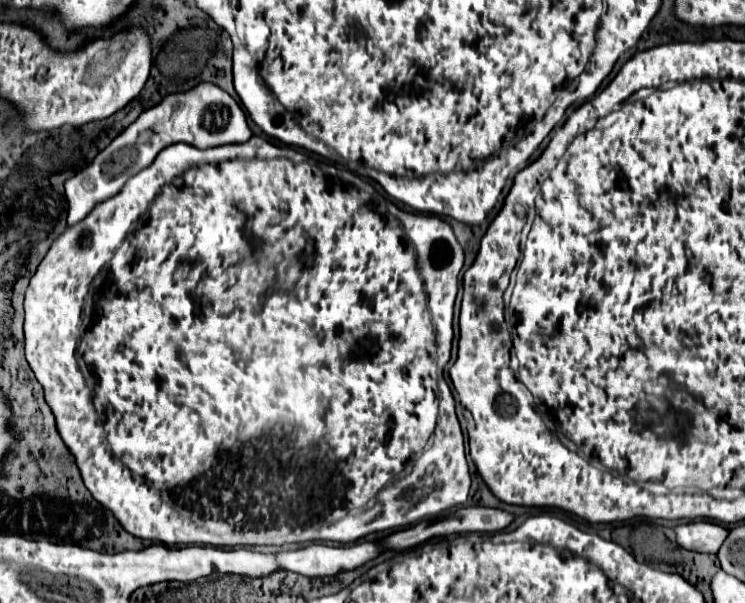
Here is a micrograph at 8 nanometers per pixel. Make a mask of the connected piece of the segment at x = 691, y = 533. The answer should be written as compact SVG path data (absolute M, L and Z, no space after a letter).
M709 520L677 524L673 530L677 534L677 544L681 548L693 550L693 552L711 552L711 554L719 550L719 546L723 544L723 538L727 538L729 534L727 528Z

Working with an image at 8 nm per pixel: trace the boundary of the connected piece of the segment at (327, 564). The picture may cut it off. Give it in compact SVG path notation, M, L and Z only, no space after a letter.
M361 542L353 546L325 546L309 544L299 550L275 554L279 570L291 570L311 578L335 576L341 570L353 570L375 558L381 552L375 542Z

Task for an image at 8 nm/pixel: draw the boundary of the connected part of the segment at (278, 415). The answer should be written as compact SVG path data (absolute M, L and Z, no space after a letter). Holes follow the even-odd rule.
M253 136L253 138L251 138L251 140L247 140L247 142L243 142L243 144L227 144L227 146L217 146L217 148L211 148L211 150L199 150L199 148L193 148L193 146L189 146L189 144L173 144L173 146L169 146L169 148L165 148L165 150L161 150L161 152L159 152L159 156L157 156L157 158L155 158L155 160L153 160L153 164L151 164L151 166L147 166L147 168L145 168L145 170L141 170L141 172L139 172L139 174L135 174L135 176L133 176L133 178L129 178L129 180L127 180L127 184L125 184L125 186L123 186L123 190L121 190L121 192L119 192L119 194L115 194L115 196L113 196L113 198L109 198L109 200L105 200L105 202L101 202L101 204L97 204L97 208L93 208L93 212L91 212L91 214L89 214L89 216L87 216L87 218L85 218L85 220L83 220L83 222L79 222L79 224L75 224L75 226L69 226L69 228L67 228L67 230L65 230L65 232L63 232L63 234L61 234L61 236L59 236L59 238L57 238L57 240L55 240L55 242L53 242L53 246L51 246L51 250L49 250L49 252L47 252L47 256L45 256L45 258L43 258L43 262L41 262L41 264L39 264L39 268L37 268L37 272L35 272L35 276L33 276L33 278L31 278L31 282L29 282L29 288L27 288L27 294L25 294L25 334L27 334L27 340L25 340L25 342L27 342L27 344L25 344L25 348L27 348L27 362L29 362L29 366L31 366L31 368L33 368L33 372L35 372L35 376L37 376L37 380L39 380L39 384L41 384L41 386L43 386L43 390L45 390L45 398L47 398L47 404L49 404L49 406L51 406L51 410L53 410L53 414L55 414L55 420L57 420L57 430L59 430L59 434L61 434L61 438L63 438L63 442L65 442L65 444L67 444L67 448L69 448L69 450L71 450L71 452L73 452L73 456L75 456L75 460L77 460L77 466L79 466L79 470L81 470L81 476L83 476L83 482L85 482L85 486L87 486L87 490L89 490L89 492L91 492L91 494L93 494L93 498L95 498L95 500L97 500L97 502L101 502L101 504L103 504L103 506L105 506L105 508L109 508L109 510L111 510L111 512L113 512L113 516L115 516L115 518L117 518L117 520L119 520L119 524L121 524L121 526L123 526L123 528L125 528L125 530L127 530L127 532L129 532L129 534L133 534L133 536L137 536L137 538L143 538L143 540L153 540L153 542L163 542L163 544L167 544L167 546L177 546L177 544L183 544L183 546L191 546L191 544L197 544L197 546L255 546L255 544L275 544L275 546L281 546L281 544L291 544L291 542L327 542L327 540L329 540L329 542L339 542L339 544L351 544L351 542L357 542L357 540L359 540L359 538L363 538L363 536L367 536L367 534L369 534L369 532L381 532L381 530L391 530L391 528L401 528L401 526L409 526L409 524L417 524L417 522L421 522L421 520L425 520L425 518L433 518L433 516L437 516L437 514L441 514L441 512L443 512L443 510L449 510L449 508L455 508L455 506L461 506L461 504L465 504L465 500L467 500L467 499L468 499L468 496L469 496L469 491L470 491L470 488L471 488L471 474L470 474L470 472L469 472L469 466L468 466L468 463L467 463L467 458L465 458L465 450L463 450L463 434L461 434L461 426L459 426L459 420L457 420L457 416L455 416L455 401L454 401L454 398L453 398L453 395L452 395L452 392L451 392L451 390L450 390L450 388L449 388L449 386L447 386L447 384L445 384L445 385L446 385L446 386L444 386L444 385L443 385L443 384L444 384L444 382L445 382L445 379L444 379L444 376L443 376L443 370L444 370L444 367L445 367L445 366L446 366L446 364L447 364L447 363L448 363L448 361L449 361L449 360L450 360L450 356L451 356L451 342L453 342L453 304L455 304L455 296L457 296L457 290L459 290L459 272L461 272L461 269L462 269L462 268L463 268L463 248L462 248L462 247L461 247L461 246L459 246L459 242L457 242L457 238L455 238L455 234L453 234L453 230L451 230L451 226L449 226L449 224L447 224L447 222L445 222L445 220L441 220L441 218L439 218L439 216L427 216L427 214L415 214L415 212L405 212L405 210L399 210L399 208L397 208L397 206L395 206L395 216L397 216L397 218L399 218L399 220L401 220L401 226L399 226L399 220L397 220L397 218L395 218L395 216L393 216L393 214L389 214L389 210L387 210L387 206L385 206L385 202L387 202L387 200L385 200L385 198L381 198L381 204L379 204L379 194L377 194L377 192L375 192L375 188L373 188L373 186L371 186L371 184L369 184L369 182L367 182L367 180L361 180L361 178L359 178L359 176L357 176L357 174L353 174L353 172L349 172L349 170L339 170L339 168L335 168L335 166L333 166L333 164L327 164L327 162L323 162L323 160L313 160L313 158L311 158L311 160L309 160L309 158L305 158L305 160L303 160L303 156L299 156L299 154L297 154L297 152L293 152L293 150L291 150L291 148L279 148L279 146L275 146L275 144L271 144L271 142L269 142L269 140L267 140L267 139L266 139L266 138L261 138L261 136ZM403 230L405 230L405 234L407 234L407 236L409 236L409 240L411 240L411 242L413 242L413 246L415 246L415 250L411 250L411 242L407 242L407 238L403 238ZM253 232L263 232L263 234L261 234L261 238L259 238L259 246L263 246L263 242L271 242L271 246L263 246L263 248L257 248L257 250L255 250L255 246L251 246L251 242L247 242L247 240L249 240L249 236L251 236L251 234L253 234ZM319 238L321 238L321 242L325 242L325 246L327 246L327 244L329 244L329 246L333 246L333 258L299 258L299 250L307 250L307 246L315 246L315 242L319 242ZM275 242L295 242L295 246L275 246ZM97 302L99 302L99 306L103 306L103 310L99 310L99 314L97 314L97 310L96 310L96 304L95 304L95 303L97 303ZM81 314L91 314L91 315L90 315L90 323L89 323L89 324L85 324L85 323L84 323L84 322L83 322L83 319L82 319L82 317L81 317ZM82 331L83 331L83 334L85 334L85 338L83 338L83 346L81 346L81 352L83 352L83 354L85 354L85 355L83 355L83 354L81 354L81 353L79 353L79 355L82 355L82 356L83 356L83 358L84 358L84 361L85 361L85 363L86 363L86 364L81 364L81 367L80 367L80 370L79 370L79 364L77 364L77 346L78 346L78 343L79 343L79 340L80 340L80 337L81 337L81 332L82 332ZM435 334L436 334L436 346L437 346L437 356L438 356L438 357L437 357L437 364L438 364L438 367L439 367L439 368L441 368L441 369L440 369L440 373L439 373L439 379L438 379L438 394L435 394L435 378L437 378L437 366L435 366ZM437 402L439 402L439 416L437 416L437 428L435 428L435 404L437 404ZM431 430L435 430L435 432L433 432L433 446L431 446L431 448L429 448L429 449L428 449L428 450L426 450L426 451L424 451L424 452L427 452L427 462L429 462L429 466L431 466L431 476L425 476L425 478L427 478L427 486L429 486L429 487L430 487L430 486L431 486L431 484L433 484L433 486L431 486L431 487L435 487L435 488L433 488L433 492L431 492L431 494L429 494L429 496L427 496L427 498L425 498L425 506L415 506L415 508L401 508L401 510L405 510L405 520L389 520L389 518L385 518L385 508L371 508L371 510L363 510L363 512L357 512L357 516L353 516L353 514L351 514L351 516L348 516L348 512L349 512L349 510L353 510L353 508L363 508L363 506L365 506L365 504L367 504L367 502L369 502L369 500L371 500L371 498L373 498L373 496L377 496L377 492L379 492L379 490L381 490L381 488L383 488L383 486L387 486L387 484L389 484L389 482L391 482L391 480L393 480L393 478L395 478L395 476L399 476L399 472L401 472L401 470L403 470L403 466L405 466L405 462L407 462L407 460L409 460L409 458L411 458L411 456L413 456L413 454L415 454L415 452L423 452L423 448L425 448L425 444L427 444L427 440L429 440L429 436L431 436ZM303 462L305 462L305 464L311 464L311 466L307 466L307 468L303 468L303 466L301 466L301 464L303 464ZM295 464L299 464L299 466L301 466L301 468L297 468L297 470L295 470L295 472L291 472L291 466L295 466Z

